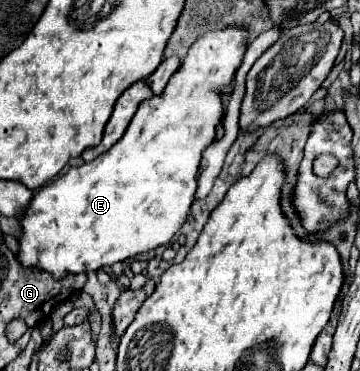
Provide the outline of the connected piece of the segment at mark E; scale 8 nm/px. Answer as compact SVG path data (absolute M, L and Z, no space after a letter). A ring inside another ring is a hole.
M225 28L221 32L207 32L201 36L191 46L179 72L173 74L173 80L169 80L165 92L141 102L129 128L125 130L125 136L109 148L109 152L89 164L83 164L81 168L71 168L65 176L41 188L31 198L29 206L19 216L19 264L29 270L37 268L39 272L49 272L55 280L61 280L67 274L95 272L103 266L113 266L115 262L129 260L167 244L187 220L187 212L197 190L199 162L205 148L213 144L215 126L223 118L223 86L233 80L243 54L245 32L241 32L241 28Z

